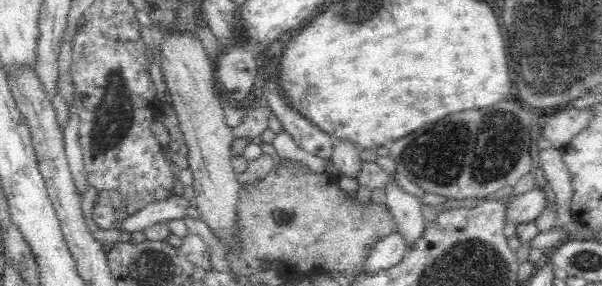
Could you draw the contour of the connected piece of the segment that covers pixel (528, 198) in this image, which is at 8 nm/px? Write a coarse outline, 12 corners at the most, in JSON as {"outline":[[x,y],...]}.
{"outline":[[548,188],[515,197],[506,209],[514,225],[536,220],[548,205]]}

